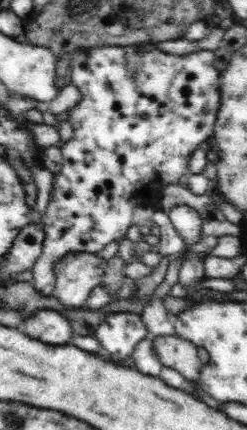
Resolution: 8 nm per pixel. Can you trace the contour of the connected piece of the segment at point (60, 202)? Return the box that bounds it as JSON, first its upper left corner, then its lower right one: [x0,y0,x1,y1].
[31,44,220,296]

